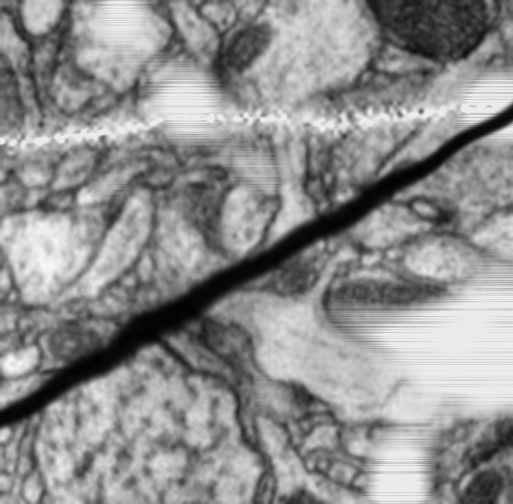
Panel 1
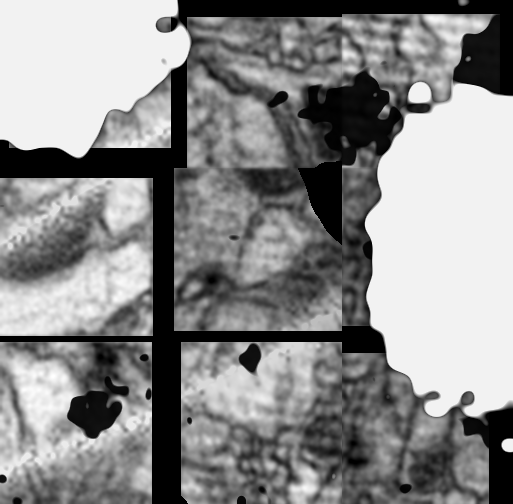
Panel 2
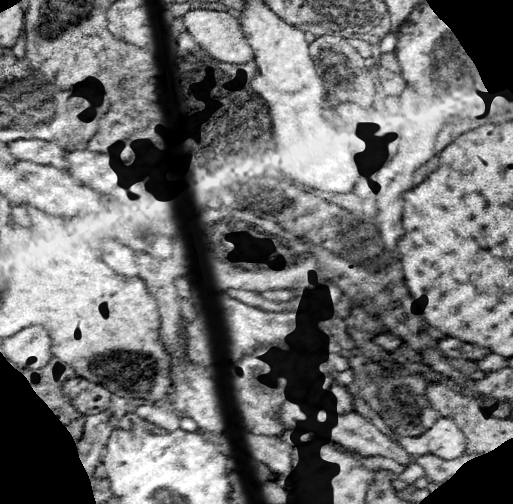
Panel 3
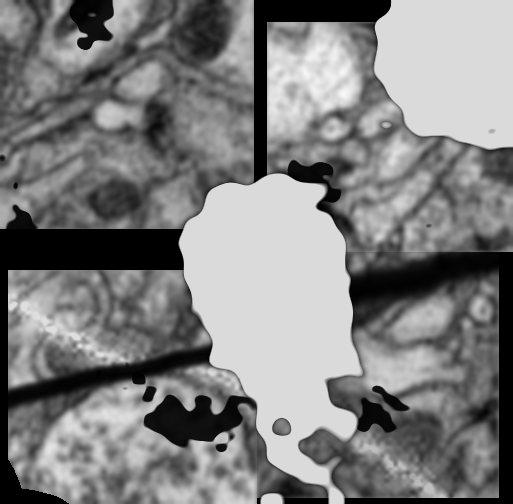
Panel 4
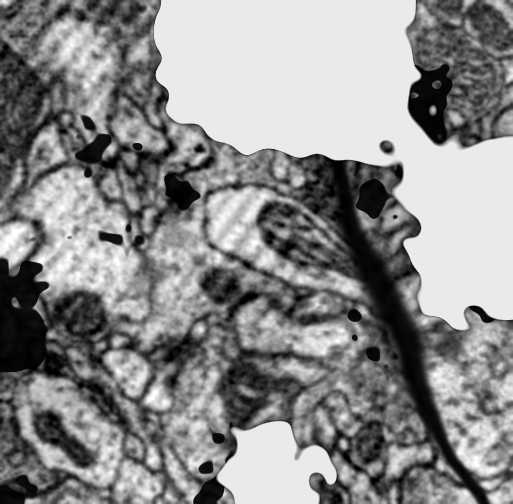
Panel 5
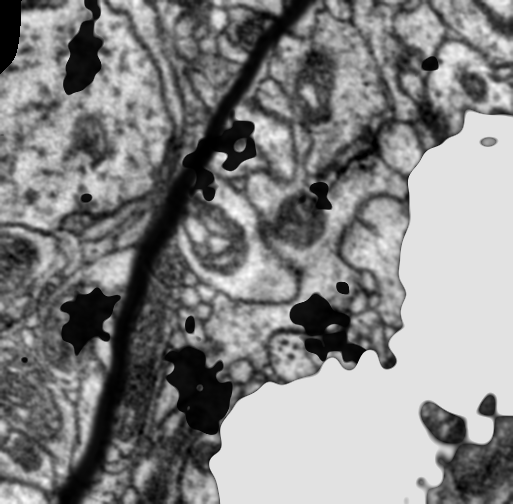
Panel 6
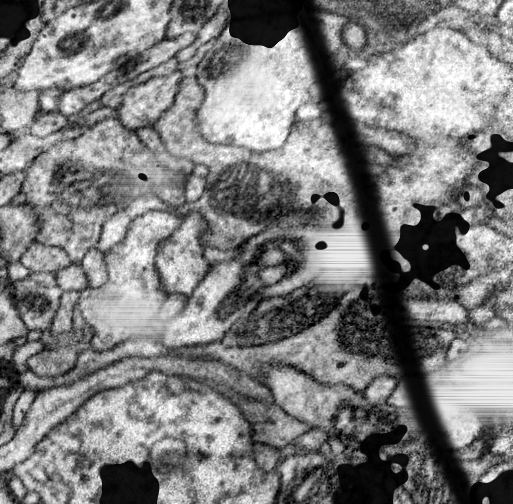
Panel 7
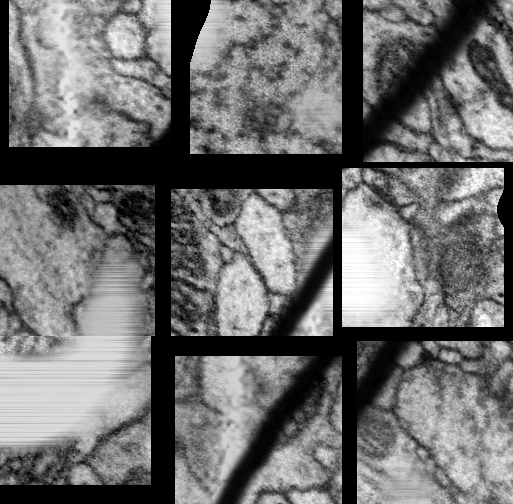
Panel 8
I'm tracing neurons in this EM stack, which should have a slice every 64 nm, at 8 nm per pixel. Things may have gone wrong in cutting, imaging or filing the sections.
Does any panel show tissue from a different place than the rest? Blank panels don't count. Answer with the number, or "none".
none

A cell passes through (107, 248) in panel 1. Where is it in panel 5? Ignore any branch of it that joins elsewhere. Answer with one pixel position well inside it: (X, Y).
(364, 494)

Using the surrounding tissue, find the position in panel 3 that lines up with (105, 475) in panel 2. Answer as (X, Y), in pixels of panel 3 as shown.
(301, 237)

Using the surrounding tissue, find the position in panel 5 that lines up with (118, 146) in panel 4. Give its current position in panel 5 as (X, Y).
(190, 385)

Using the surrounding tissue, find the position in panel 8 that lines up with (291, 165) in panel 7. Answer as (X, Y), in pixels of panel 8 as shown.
(310, 436)

